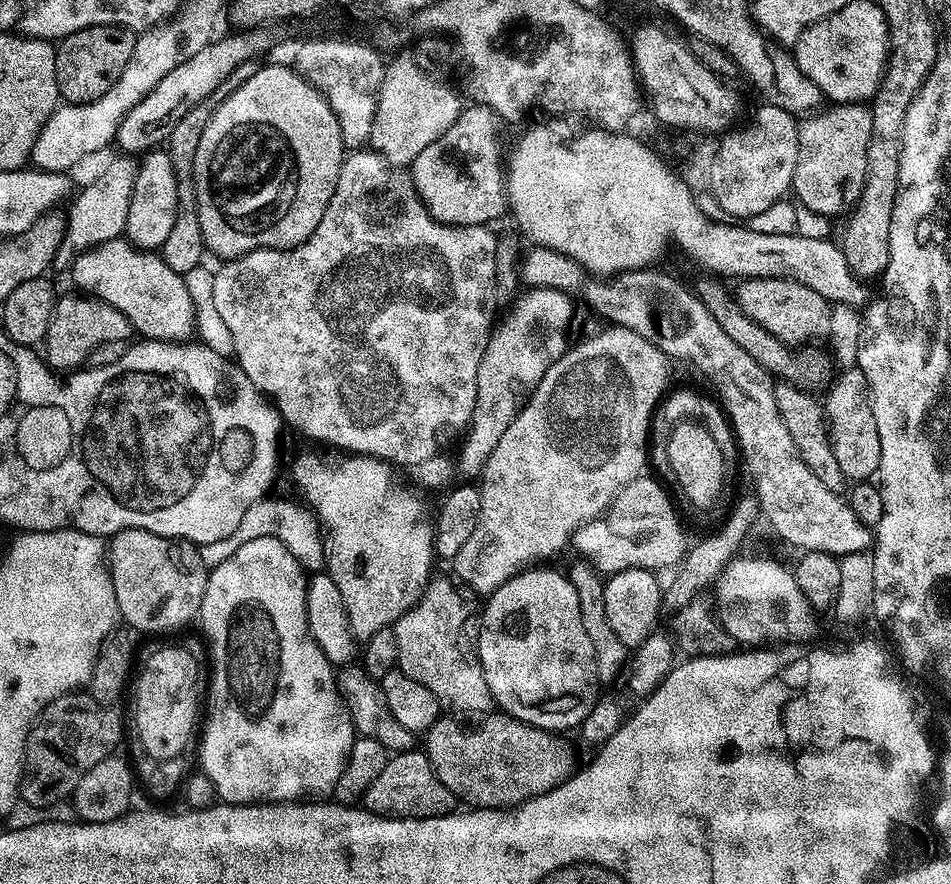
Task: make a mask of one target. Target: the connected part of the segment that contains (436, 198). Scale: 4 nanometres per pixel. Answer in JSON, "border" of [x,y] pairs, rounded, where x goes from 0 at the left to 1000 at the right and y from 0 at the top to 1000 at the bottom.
{"border":[[[496,118],[485,126],[475,143],[460,160],[452,161],[431,187],[433,208],[446,235],[460,253],[512,255],[532,240],[531,193],[522,160],[527,141],[522,128]]]}

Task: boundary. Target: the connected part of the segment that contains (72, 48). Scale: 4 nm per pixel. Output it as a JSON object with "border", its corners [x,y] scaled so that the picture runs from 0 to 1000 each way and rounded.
{"border":[[[124,28],[95,29],[93,33],[82,34],[64,44],[58,51],[59,55],[59,87],[64,114],[73,118],[94,118],[120,93],[124,93],[124,84],[132,79],[132,70],[137,70],[137,61],[141,61],[144,37]]]}

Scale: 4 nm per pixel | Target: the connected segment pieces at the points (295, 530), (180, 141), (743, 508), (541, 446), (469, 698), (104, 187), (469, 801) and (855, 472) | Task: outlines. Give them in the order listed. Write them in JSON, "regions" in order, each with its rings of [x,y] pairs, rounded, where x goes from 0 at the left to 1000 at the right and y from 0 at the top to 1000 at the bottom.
{"regions":[[[[281,561],[257,575],[254,586],[251,587],[245,605],[209,619],[215,641],[220,645],[227,643],[245,626],[247,620],[275,607],[288,607],[297,613],[323,646],[334,647],[344,639],[343,611],[335,585],[321,571],[315,572],[303,566]]],[[[209,126],[196,129],[191,138],[179,147],[175,160],[175,171],[185,198],[185,209],[187,210],[187,238],[183,247],[183,256],[179,265],[175,268],[170,282],[170,288],[175,301],[183,305],[188,312],[195,313],[197,308],[208,302],[217,290],[215,270],[212,269],[212,256],[208,256],[208,238],[206,236],[206,212],[204,210],[204,174],[208,174],[208,160],[212,157],[212,147],[217,147],[219,131]]],[[[794,564],[778,566],[774,570],[774,576],[766,584],[766,589],[758,595],[754,602],[746,604],[741,611],[736,611],[732,617],[725,619],[719,626],[719,632],[715,635],[710,644],[711,657],[707,662],[701,662],[700,673],[696,683],[699,689],[714,690],[720,683],[727,683],[733,678],[732,672],[740,664],[752,660],[757,647],[762,640],[776,629],[778,619],[782,615],[782,610],[787,606],[787,601],[791,597],[791,592],[797,588],[797,571]]],[[[639,369],[636,372],[636,376],[631,376],[628,380],[612,386],[611,389],[603,388],[597,397],[591,400],[591,405],[587,405],[580,411],[578,419],[574,419],[574,423],[564,434],[558,448],[555,449],[555,456],[551,458],[551,463],[543,469],[540,477],[536,477],[532,491],[528,491],[524,505],[519,505],[515,518],[509,524],[509,533],[503,543],[503,553],[506,561],[505,585],[502,588],[502,594],[498,595],[498,602],[494,604],[494,609],[491,610],[490,615],[486,618],[479,631],[473,638],[476,645],[479,646],[481,653],[478,652],[478,655],[485,662],[493,661],[498,669],[509,670],[508,672],[515,672],[519,667],[524,667],[524,663],[528,663],[528,658],[532,658],[537,652],[545,650],[549,644],[560,636],[569,635],[566,632],[570,629],[578,629],[595,619],[596,615],[598,619],[599,612],[613,593],[626,588],[632,581],[638,579],[640,570],[648,564],[648,560],[662,544],[674,542],[676,534],[673,533],[676,532],[677,525],[679,529],[683,520],[686,468],[699,447],[698,438],[702,434],[702,412],[705,413],[705,407],[696,396],[692,396],[692,391],[688,391],[667,373],[647,369]]],[[[451,655],[442,679],[416,701],[414,709],[419,722],[420,759],[435,767],[435,771],[444,771],[444,776],[448,776],[448,781],[461,790],[464,802],[471,804],[472,801],[475,804],[472,807],[516,807],[519,793],[515,776],[511,776],[505,742],[501,739],[496,683],[474,655],[458,655]]],[[[135,174],[122,176],[83,219],[74,242],[70,241],[67,273],[63,275],[62,283],[64,291],[83,287],[113,271],[123,270],[129,264],[132,243],[136,241],[137,224],[140,222],[141,206],[146,195],[146,184],[142,178]]],[[[513,808],[502,824],[484,824],[483,813],[464,812],[452,821],[444,837],[444,848],[450,854],[461,885],[478,898],[481,906],[493,915],[525,914],[533,916],[552,910],[564,900],[574,898],[591,885],[595,885],[607,872],[606,851],[596,837],[596,831],[575,828],[573,824],[563,824],[545,812],[533,808]]],[[[899,414],[876,429],[865,449],[866,469],[871,481],[871,493],[875,497],[877,518],[885,531],[889,544],[913,545],[925,533],[927,500],[923,500],[923,477],[919,477],[917,450],[913,447],[911,423]]]]}

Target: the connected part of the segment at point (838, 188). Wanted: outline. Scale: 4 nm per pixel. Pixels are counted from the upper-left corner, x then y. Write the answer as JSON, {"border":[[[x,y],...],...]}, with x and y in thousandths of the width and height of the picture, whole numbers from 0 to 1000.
{"border":[[[876,117],[871,121],[875,122],[846,130],[840,137],[838,186],[832,208],[832,216],[837,217],[836,225],[862,244],[879,244],[904,223],[911,199],[911,170],[917,150],[917,129],[907,117]]]}

